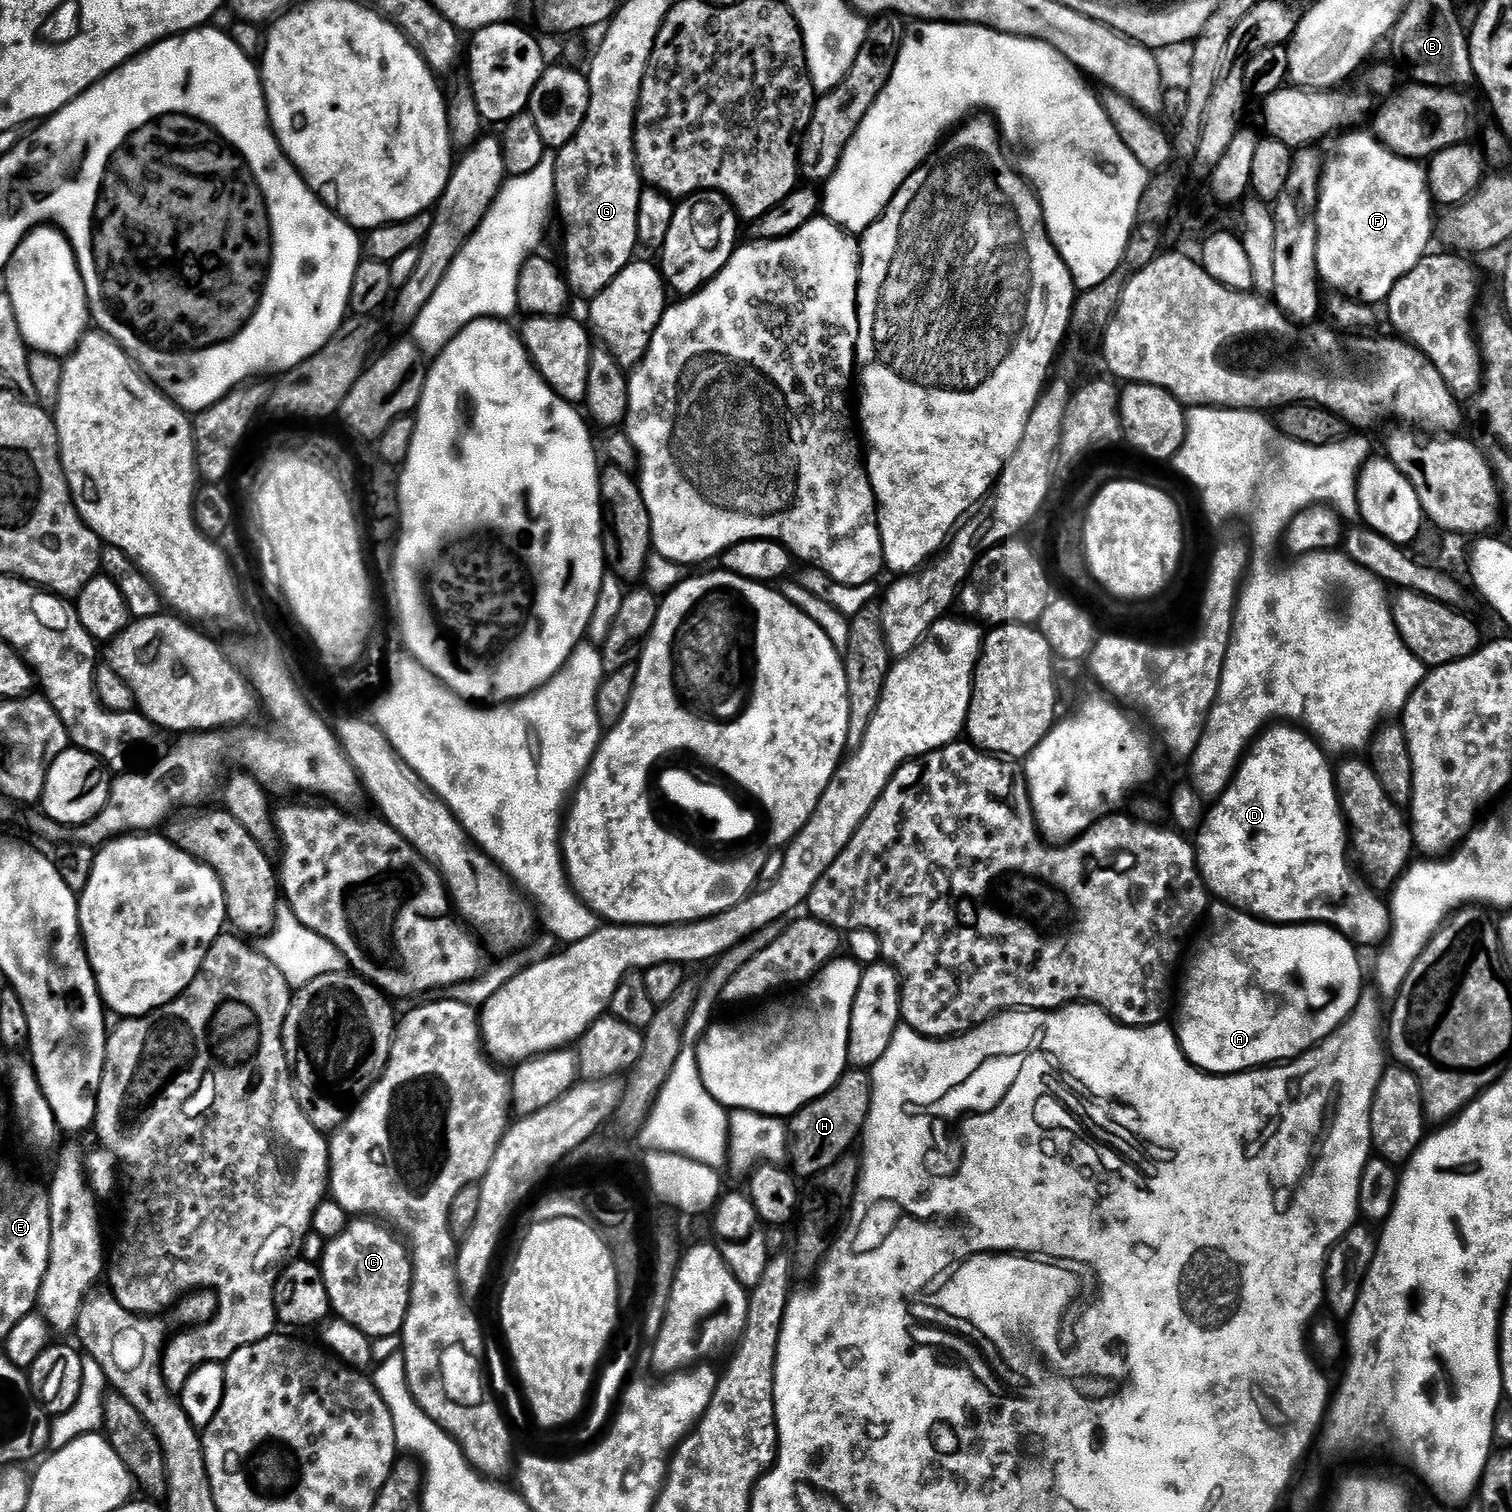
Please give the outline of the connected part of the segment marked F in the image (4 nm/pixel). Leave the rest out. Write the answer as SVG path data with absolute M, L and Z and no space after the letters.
M1352 130L1341 135L1339 140L1340 145L1337 146L1336 153L1329 160L1327 157L1320 177L1320 201L1316 207L1316 268L1320 271L1321 281L1327 285L1330 283L1336 288L1341 288L1344 291L1341 293L1347 294L1365 305L1376 306L1379 300L1380 303L1387 301L1396 283L1406 274L1410 274L1410 270L1414 270L1414 266L1418 266L1418 262L1424 256L1429 255L1431 248L1428 247L1432 244L1432 228L1434 232L1434 220L1432 224L1434 197L1432 189L1428 187L1428 170L1421 161L1411 160L1408 156L1400 156L1398 153L1392 152L1381 140L1376 139L1371 131Z

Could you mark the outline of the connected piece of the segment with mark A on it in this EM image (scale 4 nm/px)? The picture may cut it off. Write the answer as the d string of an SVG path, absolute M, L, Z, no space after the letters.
M1216 902L1210 908L1210 921L1208 937L1200 944L1196 957L1189 959L1188 973L1182 976L1182 995L1178 1000L1178 1012L1180 1008L1180 1024L1178 1023L1178 1035L1182 1050L1188 1056L1188 1061L1204 1072L1210 1072L1213 1076L1235 1076L1237 1072L1250 1072L1265 1066L1272 1066L1279 1062L1291 1062L1297 1056L1304 1055L1333 1032L1340 1029L1349 1016L1356 1011L1362 1003L1360 996L1364 992L1364 968L1360 965L1360 956L1357 945L1349 940L1343 932L1326 924L1270 924L1266 920L1253 916L1252 913L1237 908L1227 902Z

